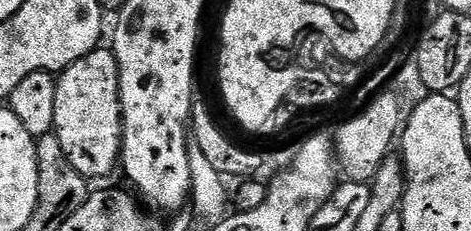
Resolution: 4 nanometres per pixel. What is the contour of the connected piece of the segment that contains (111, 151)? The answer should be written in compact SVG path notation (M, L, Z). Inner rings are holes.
M98 49L79 57L75 65L56 76L56 81L52 134L59 137L67 161L89 181L111 174L119 159L121 141L119 69L112 50Z

